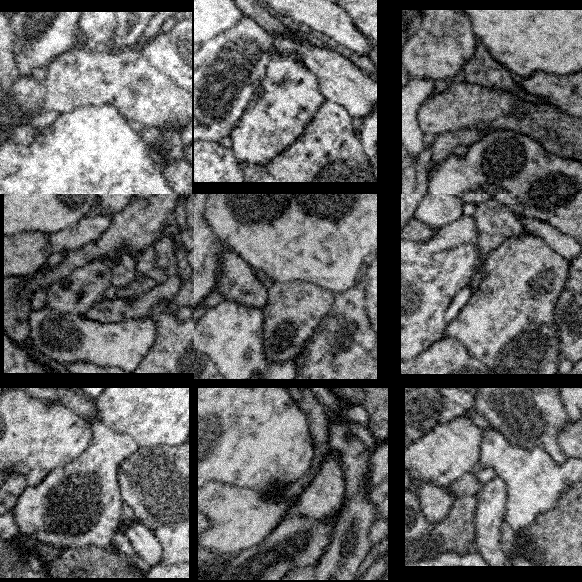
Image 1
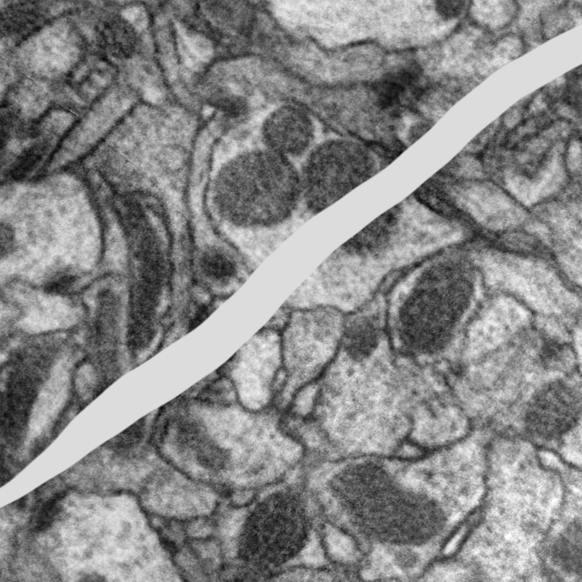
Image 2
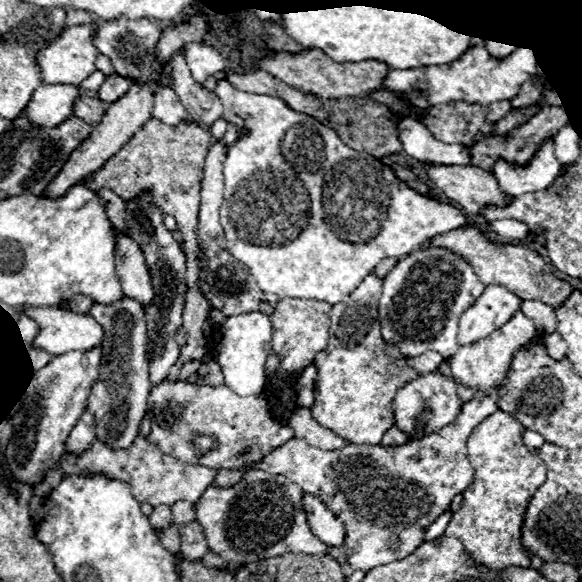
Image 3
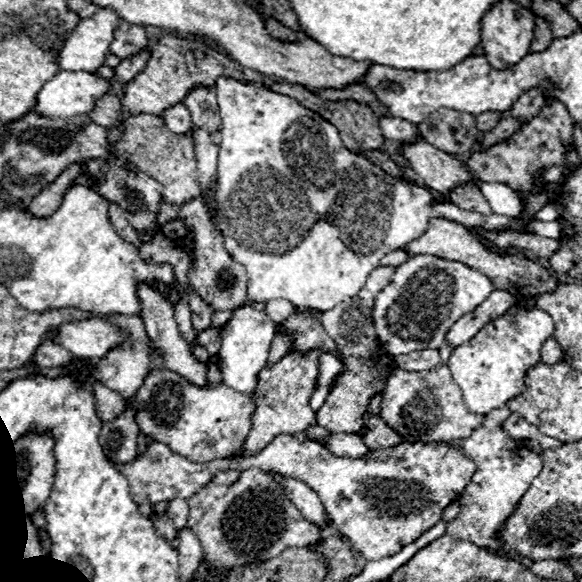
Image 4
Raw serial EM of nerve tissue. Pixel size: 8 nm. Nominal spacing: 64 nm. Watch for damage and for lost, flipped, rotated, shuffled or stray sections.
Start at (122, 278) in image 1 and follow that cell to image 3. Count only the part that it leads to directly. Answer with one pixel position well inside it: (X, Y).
(497, 112)

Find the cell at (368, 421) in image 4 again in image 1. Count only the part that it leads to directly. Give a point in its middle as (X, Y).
(415, 231)

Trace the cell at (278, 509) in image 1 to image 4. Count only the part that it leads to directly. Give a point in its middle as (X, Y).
(89, 339)

